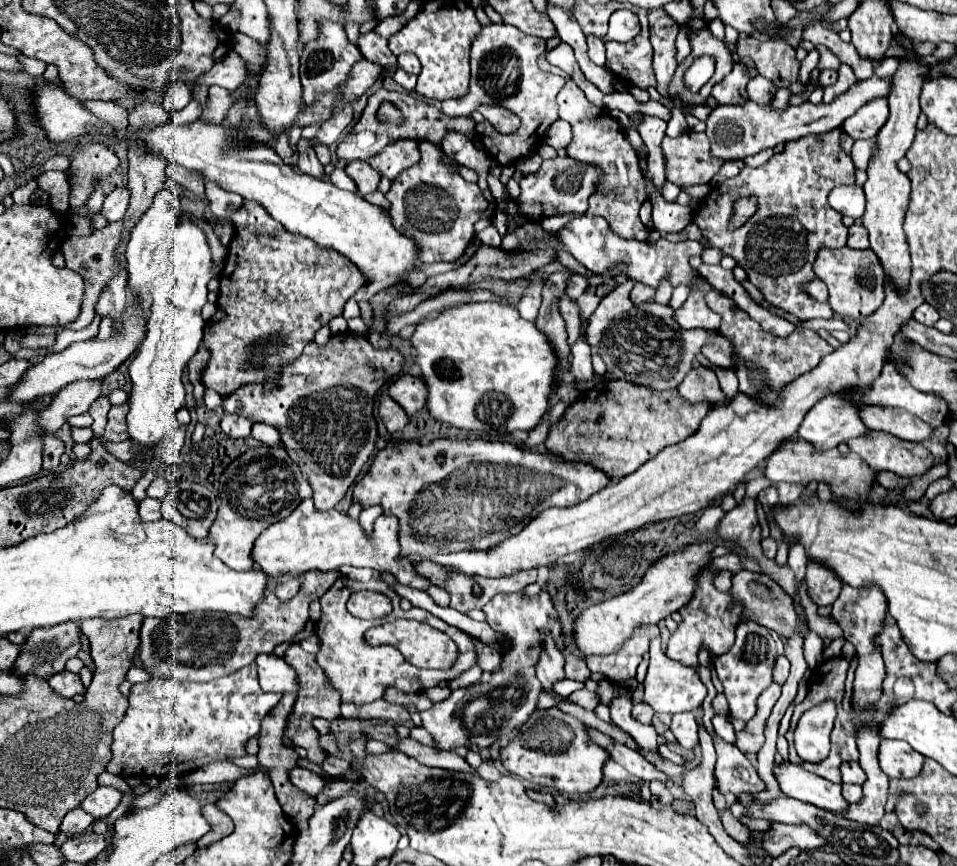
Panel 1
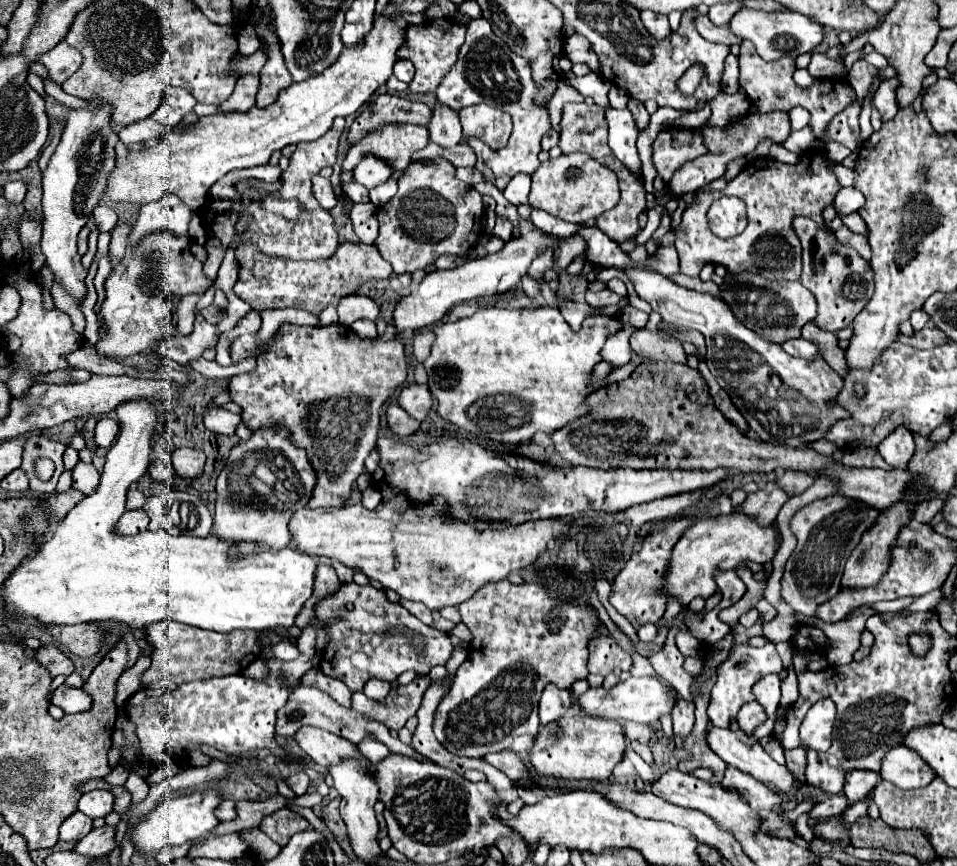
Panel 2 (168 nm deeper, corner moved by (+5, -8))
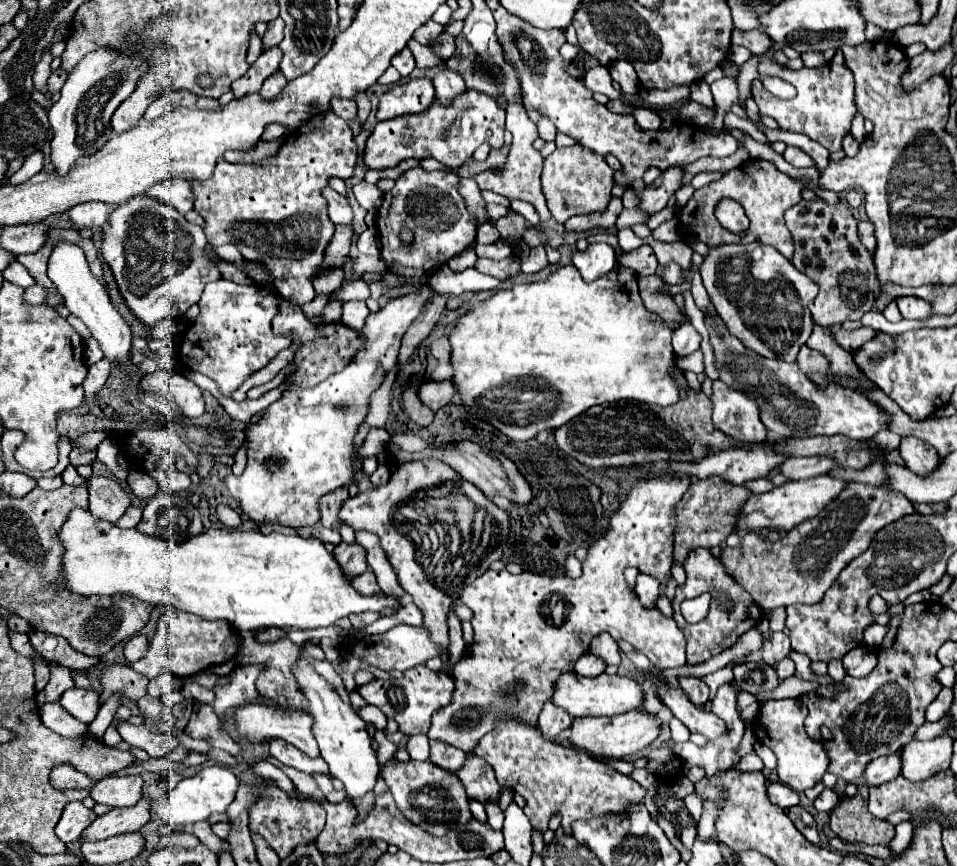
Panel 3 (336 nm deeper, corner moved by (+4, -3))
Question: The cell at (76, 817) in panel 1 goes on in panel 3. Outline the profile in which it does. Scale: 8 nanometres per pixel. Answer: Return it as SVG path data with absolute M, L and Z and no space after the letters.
M74 801L68 803L62 811L62 817L56 825L56 835L64 841L64 843L74 843L82 839L84 829L96 819L96 813L88 807L84 807L82 803Z

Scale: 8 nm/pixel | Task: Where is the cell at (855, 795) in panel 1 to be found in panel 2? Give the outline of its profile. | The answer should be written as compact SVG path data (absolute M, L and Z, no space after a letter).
M837 794L831 798L825 798L823 802L817 803L810 811L812 818L831 818L831 816L839 816L845 808L847 808L849 800L845 798L845 794Z

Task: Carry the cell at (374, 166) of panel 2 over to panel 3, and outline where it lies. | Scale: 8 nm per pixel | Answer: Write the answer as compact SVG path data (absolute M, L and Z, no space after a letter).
M474 89L456 95L450 105L442 105L434 99L422 113L378 121L366 143L364 163L368 169L388 169L396 167L404 159L434 157L448 167L462 167L482 143L488 143L494 149L504 145L504 119L506 113L496 105L496 101Z

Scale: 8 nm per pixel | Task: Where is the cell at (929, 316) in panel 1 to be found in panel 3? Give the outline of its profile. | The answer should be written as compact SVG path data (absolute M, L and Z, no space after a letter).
M896 297L896 305L904 319L928 319L930 305L918 297Z

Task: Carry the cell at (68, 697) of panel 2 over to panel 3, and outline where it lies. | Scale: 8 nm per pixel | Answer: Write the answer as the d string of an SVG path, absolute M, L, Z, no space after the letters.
M70 689L62 695L60 703L70 715L84 721L86 725L90 725L96 719L100 709L100 697L88 689Z

